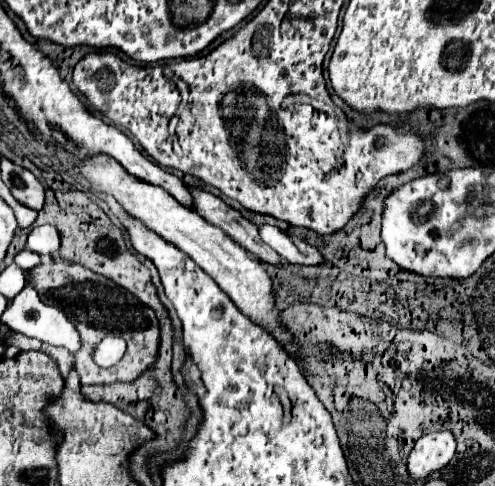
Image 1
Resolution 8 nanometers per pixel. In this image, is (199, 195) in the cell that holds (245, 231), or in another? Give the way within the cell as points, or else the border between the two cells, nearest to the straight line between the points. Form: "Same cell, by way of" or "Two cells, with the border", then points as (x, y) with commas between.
Same cell, by way of (218, 220)

